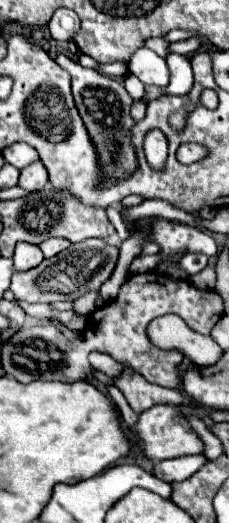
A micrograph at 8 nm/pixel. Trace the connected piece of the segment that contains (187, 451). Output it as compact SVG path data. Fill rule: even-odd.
M156 404L154 408L146 410L140 414L134 430L140 434L144 442L144 452L150 460L166 460L166 458L180 458L180 456L190 456L190 454L200 454L204 452L204 442L202 438L194 432L190 426L188 418L176 404Z

